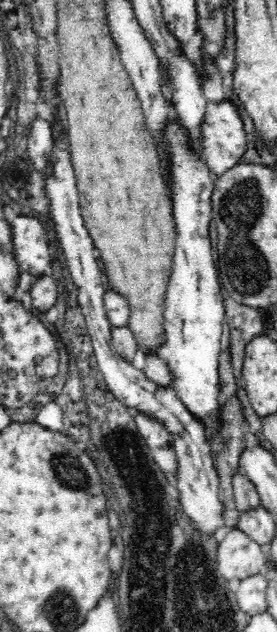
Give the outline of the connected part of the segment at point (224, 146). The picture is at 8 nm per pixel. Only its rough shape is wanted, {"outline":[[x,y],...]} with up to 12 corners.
{"outline":[[228,100],[207,102],[202,155],[214,177],[241,163],[245,125]]}

